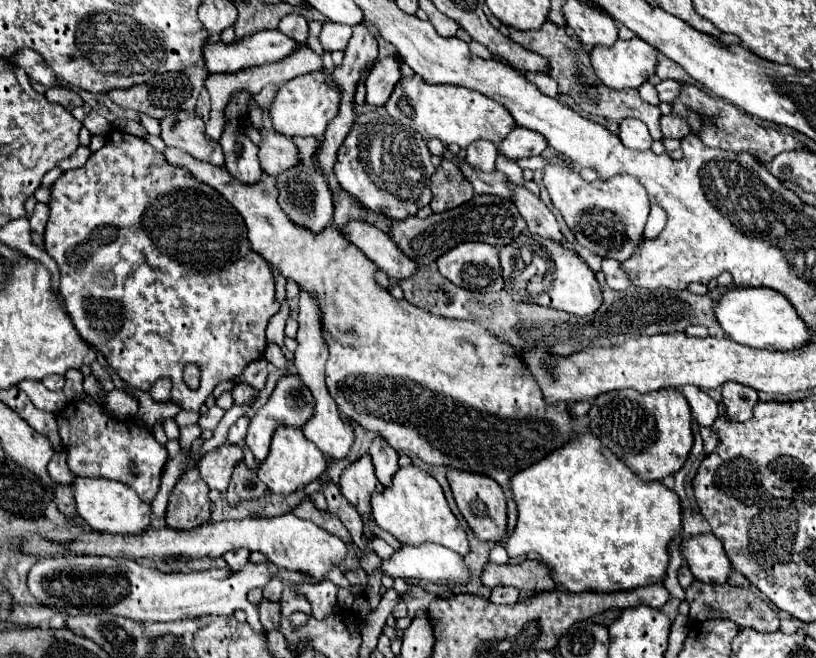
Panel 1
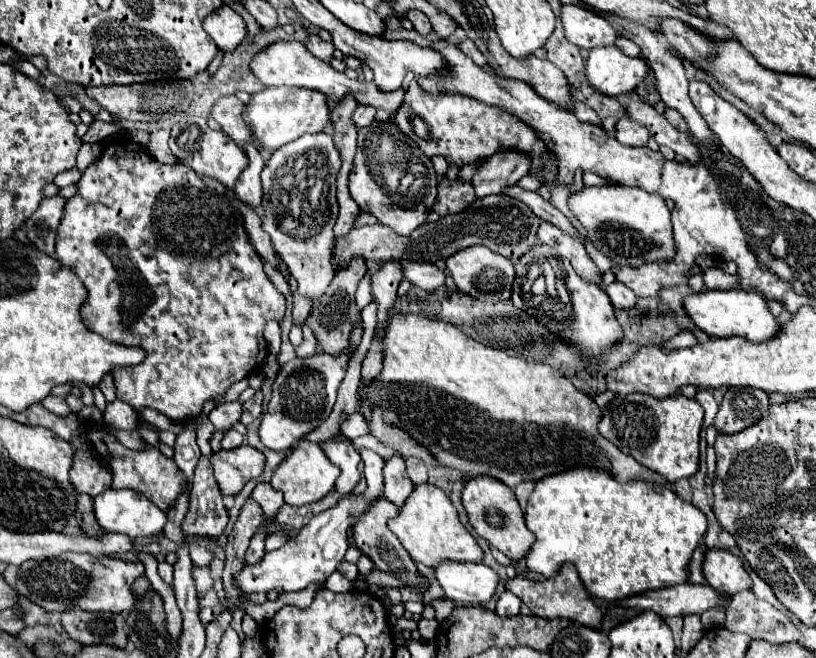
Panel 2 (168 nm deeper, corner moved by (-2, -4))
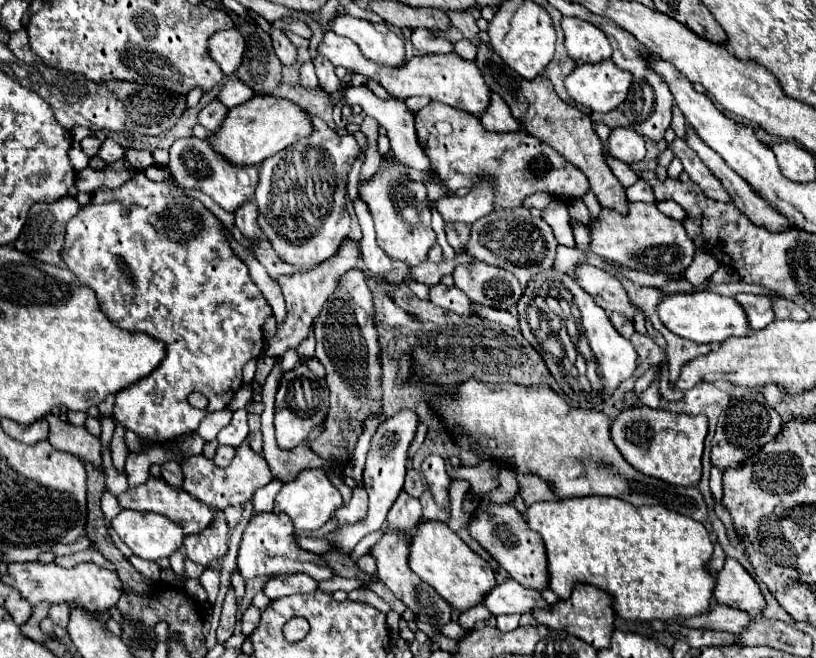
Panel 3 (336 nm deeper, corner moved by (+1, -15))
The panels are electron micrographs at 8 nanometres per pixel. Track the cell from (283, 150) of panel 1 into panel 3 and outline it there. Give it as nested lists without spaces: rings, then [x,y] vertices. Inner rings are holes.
[[[214,99],[214,101],[210,101],[200,113],[198,113],[198,123],[202,125],[202,127],[206,127],[210,133],[214,131],[218,131],[220,129],[220,125],[222,125],[222,121],[224,121],[224,117],[228,115],[228,107],[224,107],[218,99]]]

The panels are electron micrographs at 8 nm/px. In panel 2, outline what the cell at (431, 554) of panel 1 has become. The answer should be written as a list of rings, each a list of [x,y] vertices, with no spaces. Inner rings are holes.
[[[441,562],[435,568],[435,576],[443,586],[447,598],[463,604],[477,606],[485,604],[495,596],[495,590],[501,582],[499,574],[485,564],[457,564]]]

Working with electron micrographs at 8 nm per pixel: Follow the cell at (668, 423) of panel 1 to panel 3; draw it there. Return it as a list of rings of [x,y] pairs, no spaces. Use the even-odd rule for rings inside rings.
[[[628,407],[612,421],[610,429],[610,437],[616,449],[634,469],[642,471],[644,475],[680,487],[690,487],[700,481],[700,459],[704,451],[704,437],[708,431],[706,415],[686,415],[650,407]]]

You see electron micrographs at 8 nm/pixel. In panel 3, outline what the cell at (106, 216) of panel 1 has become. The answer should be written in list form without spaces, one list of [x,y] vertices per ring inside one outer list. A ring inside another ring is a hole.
[[[136,171],[132,179],[128,179],[122,187],[116,187],[116,189],[110,189],[110,187],[100,187],[92,193],[92,199],[88,205],[84,205],[80,209],[80,213],[76,217],[72,217],[66,225],[66,237],[64,237],[64,249],[60,251],[60,257],[62,261],[66,263],[66,267],[76,275],[76,279],[90,287],[94,293],[96,293],[96,299],[98,299],[98,305],[102,307],[102,311],[106,313],[106,317],[116,323],[120,329],[126,329],[126,331],[136,331],[136,333],[146,333],[158,341],[164,343],[164,349],[166,349],[166,355],[162,359],[162,363],[144,379],[124,387],[122,391],[116,393],[116,401],[114,401],[114,417],[130,431],[134,431],[136,435],[140,437],[146,437],[150,441],[170,441],[178,435],[184,435],[188,431],[196,431],[196,427],[200,425],[200,421],[214,413],[214,411],[220,411],[226,407],[226,403],[232,399],[232,395],[238,391],[238,387],[242,385],[242,367],[246,365],[246,361],[250,359],[260,359],[264,355],[264,331],[262,331],[262,325],[268,317],[272,317],[272,307],[266,303],[264,295],[260,293],[260,289],[256,287],[256,283],[250,279],[250,271],[248,271],[248,265],[232,251],[228,239],[226,239],[226,233],[224,233],[224,225],[222,221],[210,213],[200,201],[188,197],[184,193],[184,189],[170,177],[166,181],[152,181],[144,175],[144,171]],[[192,391],[200,391],[206,399],[208,399],[208,407],[206,409],[194,409],[188,405],[186,397],[188,393]]]

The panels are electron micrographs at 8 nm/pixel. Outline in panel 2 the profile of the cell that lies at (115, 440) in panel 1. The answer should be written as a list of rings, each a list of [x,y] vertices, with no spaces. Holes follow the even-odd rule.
[[[91,430],[91,442],[97,450],[97,454],[101,454],[111,472],[113,472],[113,488],[121,490],[121,488],[129,488],[135,492],[145,494],[153,504],[157,504],[161,510],[169,510],[175,506],[179,494],[183,494],[189,488],[187,478],[179,472],[177,464],[171,458],[165,458],[155,446],[149,446],[147,450],[141,452],[133,452],[127,450],[125,446],[121,446],[111,434],[107,434],[105,430]]]

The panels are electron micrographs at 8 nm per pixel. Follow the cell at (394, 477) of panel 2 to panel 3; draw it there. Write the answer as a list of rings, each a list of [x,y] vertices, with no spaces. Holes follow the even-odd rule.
[[[402,491],[398,495],[398,499],[394,501],[392,509],[388,511],[386,523],[390,527],[400,527],[402,531],[410,531],[412,527],[416,527],[422,519],[422,507],[420,501],[410,497],[406,491]]]

